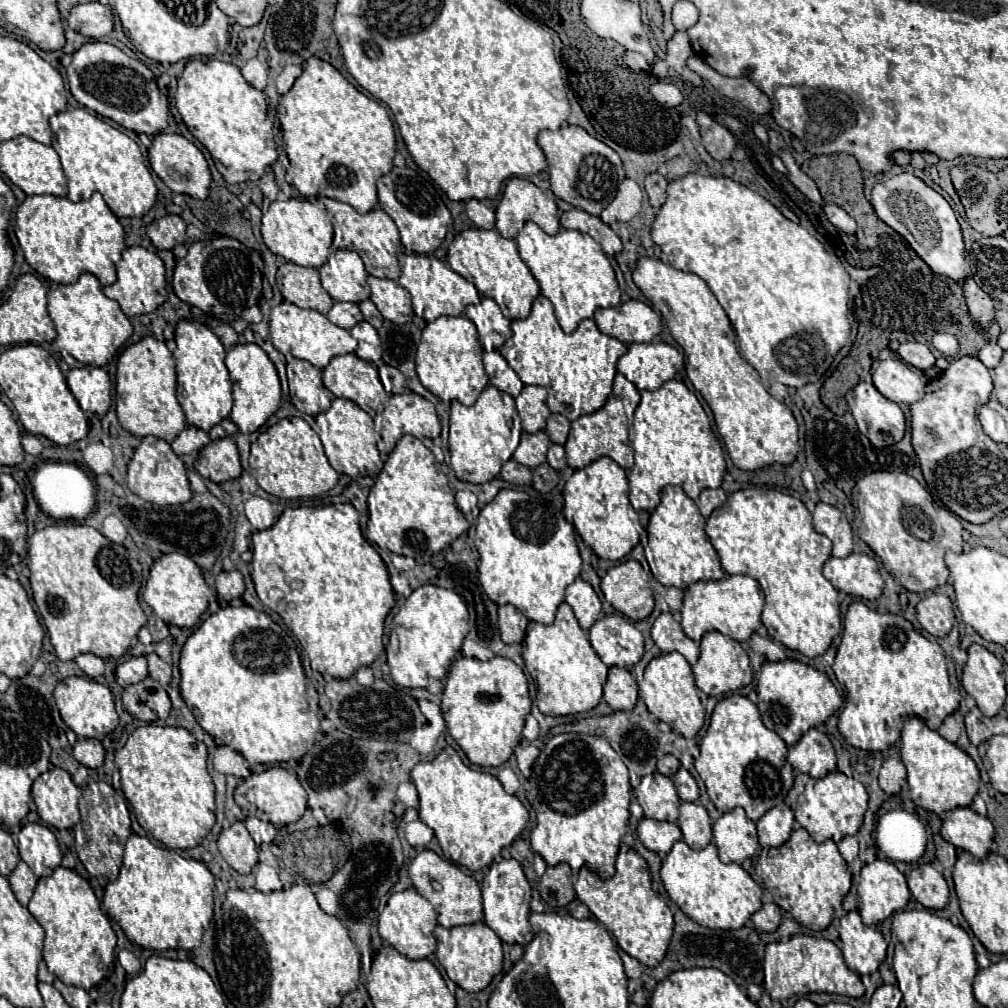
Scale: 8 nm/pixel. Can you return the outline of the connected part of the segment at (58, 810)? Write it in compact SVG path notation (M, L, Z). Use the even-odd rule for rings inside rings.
M49 769L41 774L31 789L39 817L57 827L71 829L79 823L81 789L73 783L71 775L63 769Z

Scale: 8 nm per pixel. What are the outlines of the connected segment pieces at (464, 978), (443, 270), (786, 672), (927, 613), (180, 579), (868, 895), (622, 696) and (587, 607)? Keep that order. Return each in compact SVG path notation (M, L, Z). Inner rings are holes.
M483 921L473 923L473 925L451 927L451 929L437 925L433 933L435 933L435 939L437 939L437 951L435 951L437 961L443 965L449 979L453 983L457 983L461 989L473 991L473 993L481 991L503 969L501 939Z
M399 255L401 277L399 285L411 293L413 311L425 321L435 321L441 315L463 315L467 305L477 305L481 301L473 283L455 273L447 263L439 261L433 255Z
M765 661L759 671L759 683L757 683L757 707L761 713L761 719L767 729L775 731L789 747L799 741L799 737L811 729L825 723L827 717L831 717L843 703L841 695L837 693L835 685L813 667L799 663L799 661Z
M927 593L915 607L917 621L921 627L935 635L935 637L945 637L953 623L955 623L955 613L953 613L953 603L947 595L943 593Z
M181 553L161 555L153 563L145 589L142 590L142 598L151 609L147 623L151 617L163 619L169 629L169 636L172 637L181 633L175 629L173 632L171 628L173 625L179 625L180 630L181 628L194 628L197 625L199 617L207 609L209 597L211 597L211 589L207 587L201 569L195 565L195 561L191 561L187 555L181 555Z
M875 859L861 869L857 891L859 915L865 925L881 923L891 913L903 909L911 897L905 875L883 859Z
M611 667L607 683L603 685L603 699L615 711L631 711L637 703L637 681L621 667Z
M577 577L569 587L567 587L567 595L565 601L571 605L579 627L583 631L589 631L591 625L601 617L601 601L597 597L597 593L593 591L593 587L583 581L581 577Z

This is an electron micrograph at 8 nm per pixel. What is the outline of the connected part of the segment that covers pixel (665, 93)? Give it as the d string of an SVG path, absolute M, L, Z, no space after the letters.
M659 81L659 83L651 85L649 91L651 91L651 95L653 95L659 103L663 103L663 105L667 105L667 107L675 107L675 105L679 105L679 103L683 101L681 91L679 91L675 85L671 85L671 83Z

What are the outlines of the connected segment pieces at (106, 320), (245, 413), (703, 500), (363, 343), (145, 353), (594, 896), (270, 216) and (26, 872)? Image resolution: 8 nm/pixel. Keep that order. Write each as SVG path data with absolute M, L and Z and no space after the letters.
M83 273L77 283L59 285L55 291L49 291L47 309L57 329L57 345L83 365L107 365L133 333L133 327L117 301L103 295L101 283L91 273Z
M255 343L235 345L233 349L229 349L225 363L229 369L229 377L233 381L233 399L235 399L229 417L239 427L241 433L253 433L281 406L281 383L277 369L267 357L267 353Z
M717 487L717 489L705 489L695 503L697 503L701 515L709 517L713 513L713 509L717 509L717 507L721 507L725 503L725 497L727 495L725 495L725 491L721 487Z
M361 321L351 329L351 335L359 341L355 353L361 359L373 363L381 360L383 354L382 342L379 335L377 335L377 331L373 329L373 325L369 325L367 321Z
M143 337L141 341L123 349L123 353L119 355L119 361L117 361L117 417L119 417L121 427L137 437L153 435L153 437L161 437L167 443L171 443L179 435L179 431L183 431L187 425L183 409L175 397L175 387L177 387L175 361L163 341L159 341L155 337Z
M623 845L615 867L617 871L609 879L599 879L583 867L575 883L575 893L607 927L607 931L615 935L619 947L627 955L639 959L647 967L657 967L663 961L673 935L673 913L669 911L669 905L653 893L649 867L637 851Z
M287 199L273 201L263 215L261 235L265 245L275 253L285 257L287 261L301 267L321 267L327 263L333 243L333 223L327 211L309 203L307 199Z
M19 861L19 865L15 867L15 871L7 879L9 879L11 889L13 889L15 897L19 899L19 903L27 905L29 899L31 899L31 895L33 895L33 891L35 891L35 885L37 885L35 873L23 861Z

